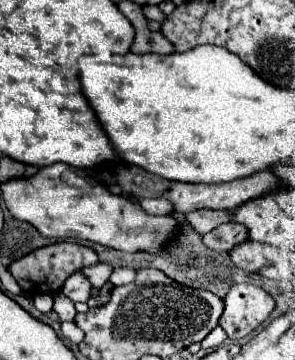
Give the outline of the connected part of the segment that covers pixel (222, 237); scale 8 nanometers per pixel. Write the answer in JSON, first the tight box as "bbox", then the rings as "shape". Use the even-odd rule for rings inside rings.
{"bbox":[203,223,247,251],"shape":[[[223,223],[211,229],[211,233],[203,235],[203,243],[209,249],[217,249],[217,251],[229,251],[245,239],[247,239],[247,227],[239,223]]]}

